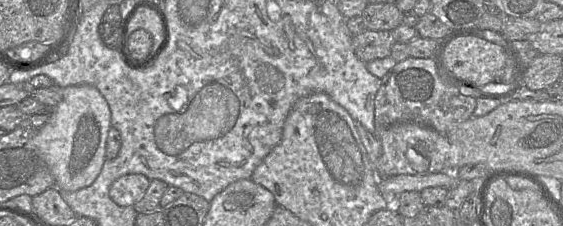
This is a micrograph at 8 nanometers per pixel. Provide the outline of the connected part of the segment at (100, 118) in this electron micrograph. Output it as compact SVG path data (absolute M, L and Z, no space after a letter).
M91 85L68 86L62 101L53 108L48 122L38 130L34 145L55 179L60 191L77 191L90 186L106 160L106 142L112 127L107 100Z

